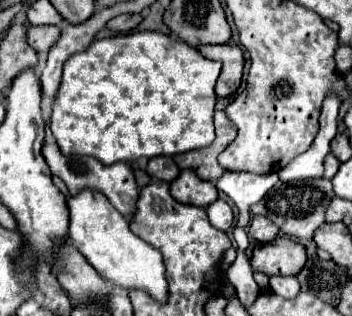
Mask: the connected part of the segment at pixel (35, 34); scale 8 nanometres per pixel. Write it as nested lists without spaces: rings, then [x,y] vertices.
[[[28,26],[28,44],[38,52],[38,54],[46,54],[52,44],[58,40],[60,36],[60,28],[58,26]]]

